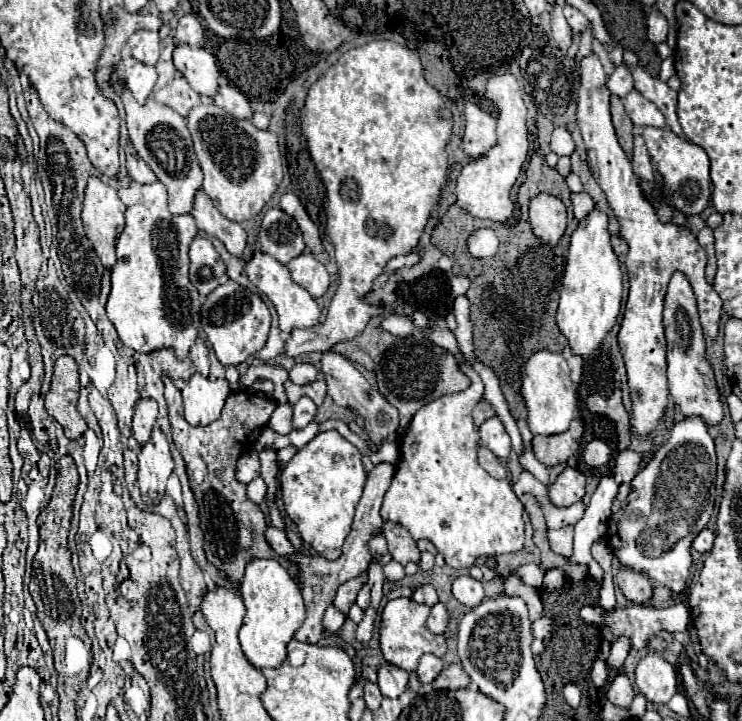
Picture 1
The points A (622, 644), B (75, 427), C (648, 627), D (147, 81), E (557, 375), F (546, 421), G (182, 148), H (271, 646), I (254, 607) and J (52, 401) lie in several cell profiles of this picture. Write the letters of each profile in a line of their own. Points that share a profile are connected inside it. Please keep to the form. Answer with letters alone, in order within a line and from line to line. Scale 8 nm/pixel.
A
B J
C
D
E F
G
H I

